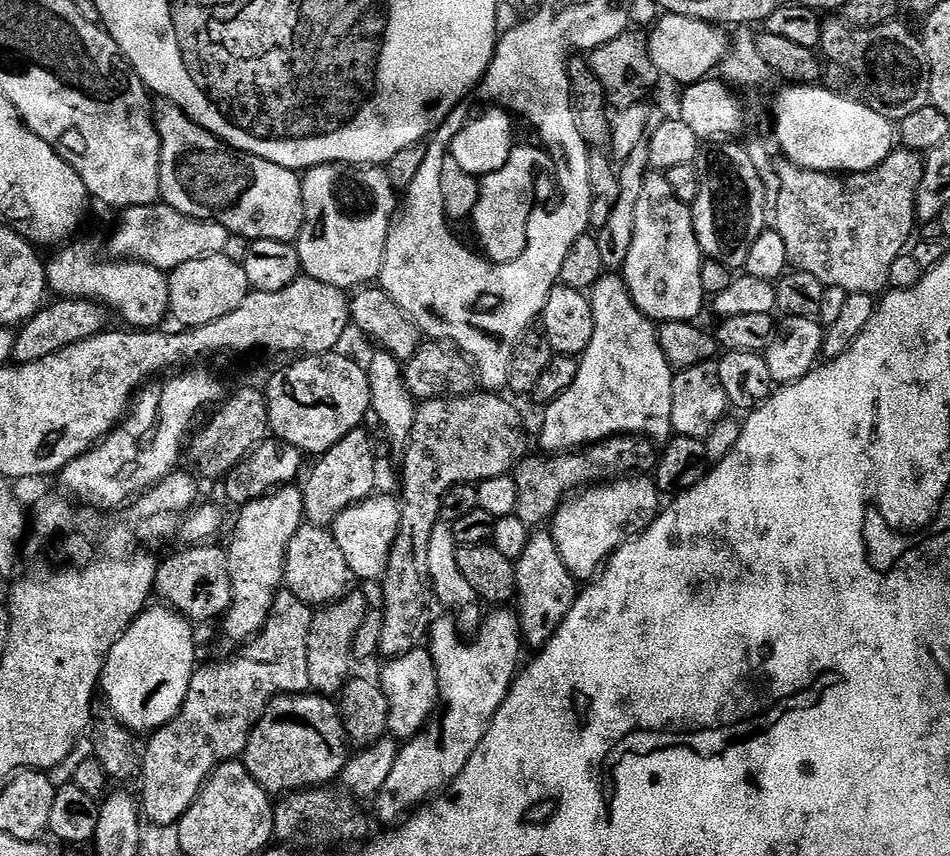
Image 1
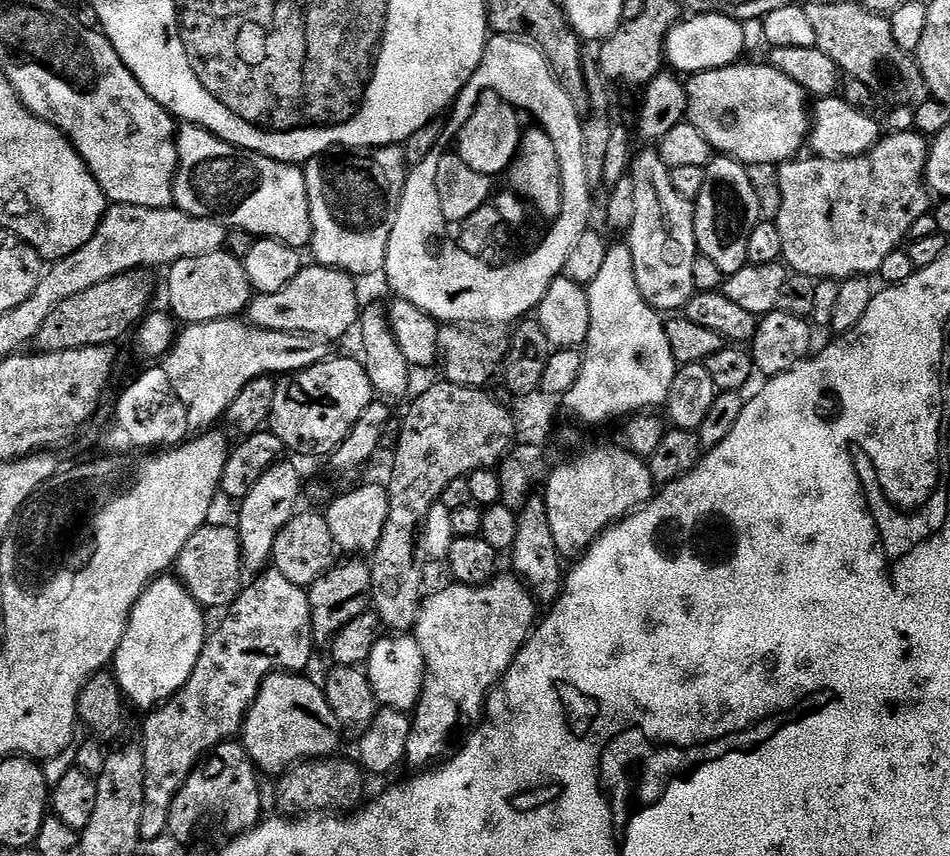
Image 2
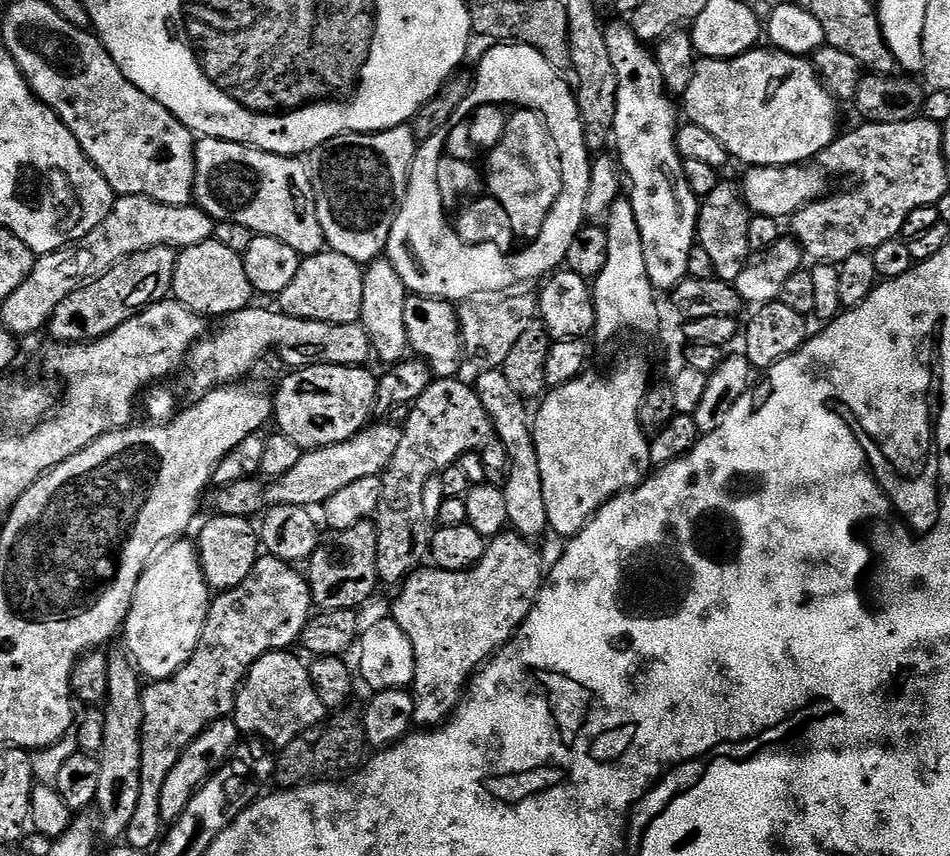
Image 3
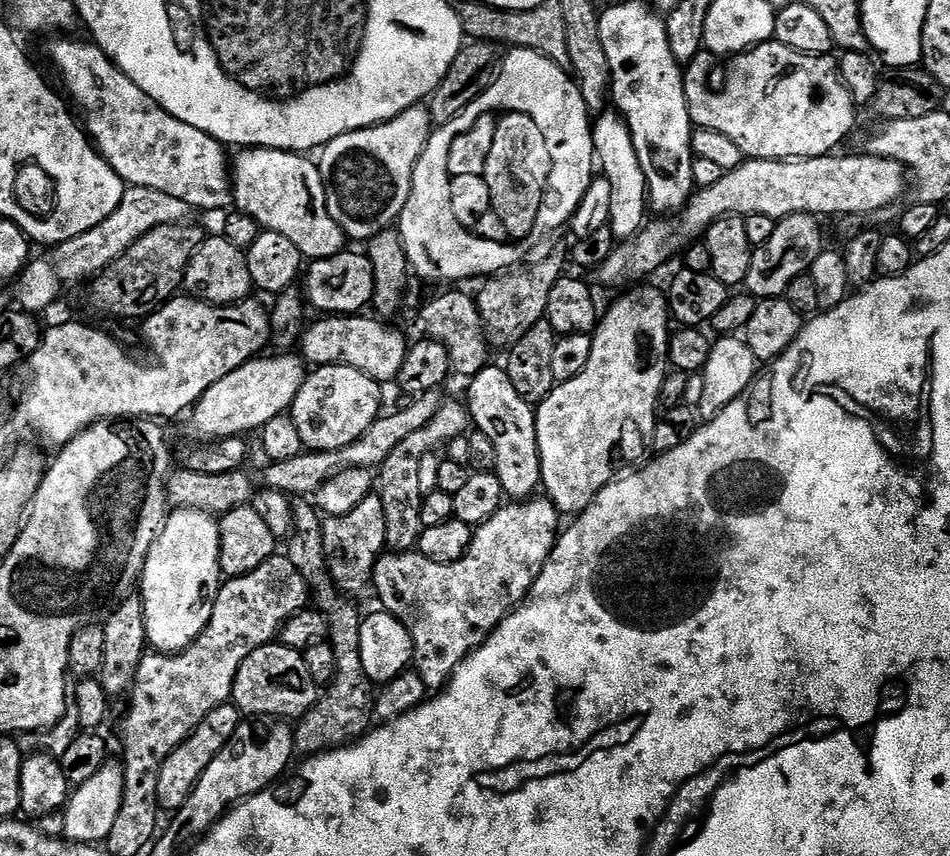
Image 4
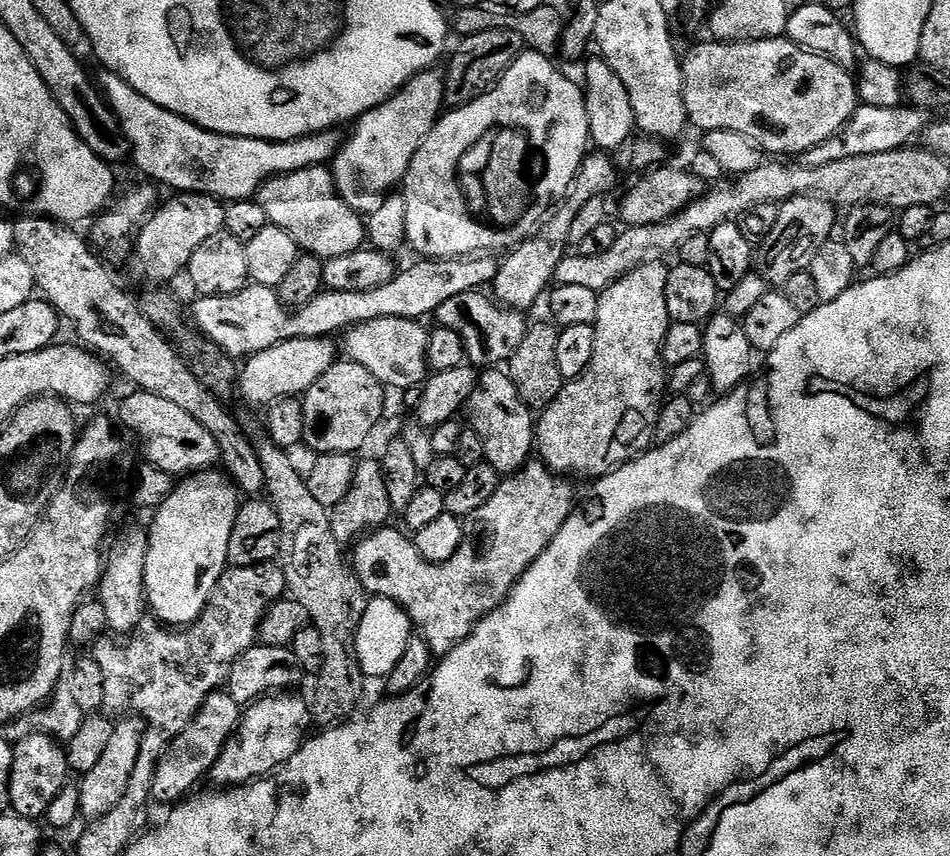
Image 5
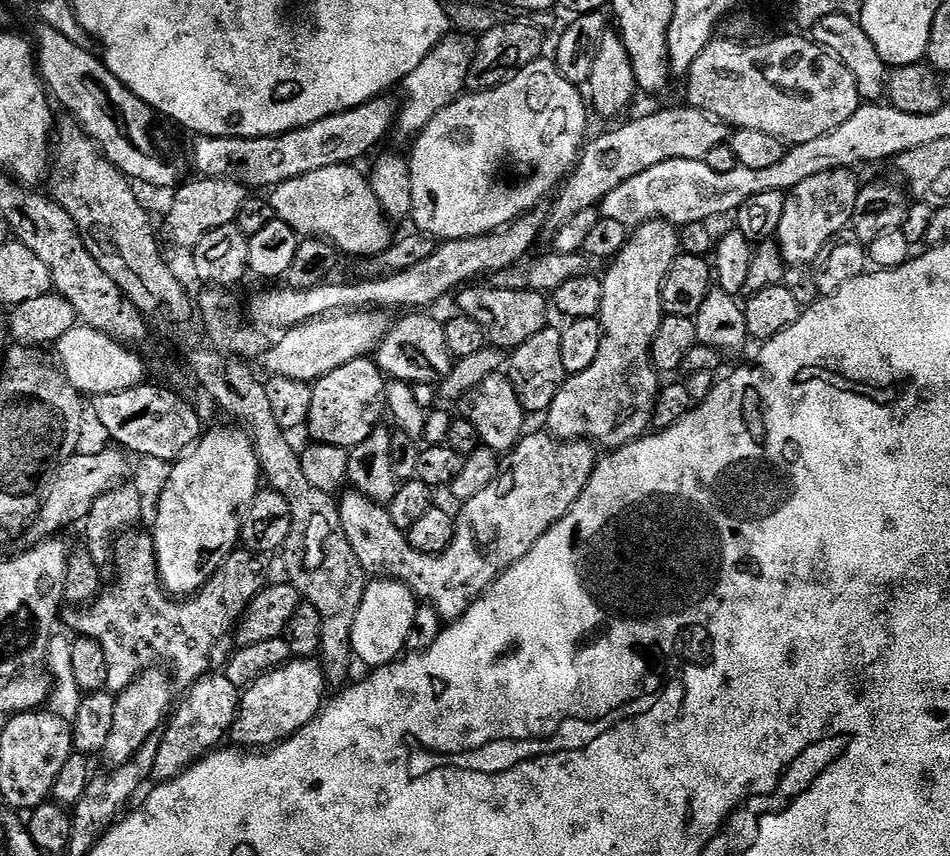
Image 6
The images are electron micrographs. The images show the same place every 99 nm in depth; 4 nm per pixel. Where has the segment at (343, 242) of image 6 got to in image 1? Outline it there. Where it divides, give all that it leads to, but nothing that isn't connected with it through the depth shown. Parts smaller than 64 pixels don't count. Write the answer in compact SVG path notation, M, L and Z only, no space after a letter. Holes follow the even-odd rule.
M167 102L157 103L154 108L154 119L156 129L160 135L160 145L162 146L162 158L160 159L160 195L163 203L170 205L174 210L178 210L187 216L193 216L199 220L217 220L222 226L226 226L229 234L234 236L244 236L248 241L254 240L286 240L295 241L299 237L302 226L304 225L304 199L302 198L301 177L293 169L283 168L274 162L266 162L266 158L258 158L249 152L240 152L232 148L223 140L218 139L214 134L210 134L202 126L198 126L183 112L176 104Z

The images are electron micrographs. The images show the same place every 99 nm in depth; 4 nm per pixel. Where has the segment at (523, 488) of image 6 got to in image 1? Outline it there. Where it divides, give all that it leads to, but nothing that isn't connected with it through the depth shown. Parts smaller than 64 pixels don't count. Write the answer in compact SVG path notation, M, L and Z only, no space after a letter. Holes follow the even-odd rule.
M508 610L489 611L492 613L481 619L480 627L472 638L476 640L469 644L460 640L457 621L451 615L443 614L431 621L426 647L432 653L436 690L442 703L431 723L417 736L399 745L390 776L374 797L376 812L388 826L403 821L419 805L452 783L482 742L492 715L500 709L522 664L520 621L515 611L504 611Z

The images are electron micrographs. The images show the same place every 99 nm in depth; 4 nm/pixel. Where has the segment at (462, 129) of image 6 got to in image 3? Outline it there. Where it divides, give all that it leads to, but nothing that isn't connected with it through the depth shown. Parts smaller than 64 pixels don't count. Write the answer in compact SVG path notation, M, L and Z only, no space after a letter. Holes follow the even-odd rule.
M497 43L480 60L480 69L474 72L474 83L468 99L462 102L460 112L471 113L488 104L509 106L514 104L517 109L528 109L540 113L549 130L552 132L556 143L558 154L561 156L562 166L562 190L546 218L545 226L536 240L531 241L521 250L505 254L502 250L492 244L468 245L459 236L453 221L448 221L446 205L439 190L438 178L436 177L436 165L429 162L424 154L417 155L416 161L412 163L412 173L408 179L408 189L404 195L404 201L400 204L400 213L396 215L396 221L392 227L392 239L387 249L387 259L395 262L401 269L400 277L409 293L418 296L431 296L433 300L447 300L449 302L472 302L477 298L487 297L489 294L504 294L515 284L524 284L527 280L543 281L552 275L567 261L568 251L574 238L578 238L581 228L585 227L588 216L588 195L590 194L590 174L592 173L593 157L587 148L584 137L583 118L580 117L579 102L573 85L567 84L562 77L556 76L557 65L546 62L546 58L538 50L534 50L525 44L501 44ZM412 260L420 272L407 272Z

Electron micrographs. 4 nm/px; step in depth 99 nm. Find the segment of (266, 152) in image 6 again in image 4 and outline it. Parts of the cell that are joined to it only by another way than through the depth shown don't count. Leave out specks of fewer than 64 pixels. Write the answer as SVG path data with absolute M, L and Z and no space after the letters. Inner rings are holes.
M56 38L52 45L48 48L48 56L52 59L52 64L56 67L56 72L60 75L60 80L64 83L63 91L66 93L67 99L71 101L77 109L84 108L84 120L82 116L82 124L86 129L95 149L103 156L104 161L124 179L125 185L134 188L149 188L150 190L162 190L162 194L170 194L170 198L182 198L182 202L186 202L189 209L196 208L224 208L227 209L230 204L230 160L224 157L226 152L225 145L221 144L210 134L206 134L202 130L194 130L194 126L186 126L186 122L178 122L178 118L174 118L165 108L157 106L140 87L138 87L124 73L109 56L99 48L95 42L84 40L72 40L76 38Z

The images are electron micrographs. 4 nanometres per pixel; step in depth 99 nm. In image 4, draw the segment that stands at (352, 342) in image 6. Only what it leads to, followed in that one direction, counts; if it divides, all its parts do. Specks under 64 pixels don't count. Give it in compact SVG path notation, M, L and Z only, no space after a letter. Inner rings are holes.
M296 354L272 355L247 360L202 394L190 412L192 428L201 436L201 441L219 442L231 436L247 437L247 432L259 433L270 418L278 418L291 409L298 390L302 388L306 365Z

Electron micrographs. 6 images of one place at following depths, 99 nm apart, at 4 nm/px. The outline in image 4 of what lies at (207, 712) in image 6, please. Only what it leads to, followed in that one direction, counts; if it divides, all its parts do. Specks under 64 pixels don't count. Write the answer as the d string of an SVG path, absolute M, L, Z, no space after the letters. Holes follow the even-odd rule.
M231 702L218 706L218 710L210 710L210 714L206 714L206 718L198 722L195 730L172 751L170 758L162 762L158 774L158 802L160 808L166 810L165 813L176 812L184 805L186 798L190 798L198 778L202 778L202 770L206 770L206 766L218 758L228 743L237 739L239 732L236 731L240 728L240 720L242 721L242 714Z

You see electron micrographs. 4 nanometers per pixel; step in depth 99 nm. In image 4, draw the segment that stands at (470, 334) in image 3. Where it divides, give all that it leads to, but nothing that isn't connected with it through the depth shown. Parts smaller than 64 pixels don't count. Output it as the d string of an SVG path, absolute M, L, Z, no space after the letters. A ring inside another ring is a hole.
M548 256L537 264L517 267L503 274L497 274L485 279L480 293L475 293L474 299L484 323L484 330L489 341L503 346L516 343L530 326L545 319L546 302L550 298L550 290L554 290L554 282L565 275L564 260L560 256Z

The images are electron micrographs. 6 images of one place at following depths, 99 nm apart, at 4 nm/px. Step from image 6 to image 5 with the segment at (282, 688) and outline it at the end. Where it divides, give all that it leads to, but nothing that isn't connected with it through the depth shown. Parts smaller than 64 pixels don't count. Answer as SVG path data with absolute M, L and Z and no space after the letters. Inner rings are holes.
M291 691L269 694L253 700L243 709L240 724L234 738L226 742L218 762L214 762L210 780L216 786L239 786L251 784L254 780L271 777L294 754L309 735L308 724L313 723L309 701L300 696L292 696Z

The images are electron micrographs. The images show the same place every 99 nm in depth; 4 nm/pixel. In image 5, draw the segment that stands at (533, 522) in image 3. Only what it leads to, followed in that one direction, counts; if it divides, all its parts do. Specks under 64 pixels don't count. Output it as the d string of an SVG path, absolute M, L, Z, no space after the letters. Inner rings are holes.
M484 370L479 373L474 394L470 394L466 405L468 412L467 423L482 438L484 447L484 459L495 472L511 474L523 468L528 463L534 452L536 442L536 424L534 423L533 409L525 404L523 398L518 394L512 377L504 370Z

